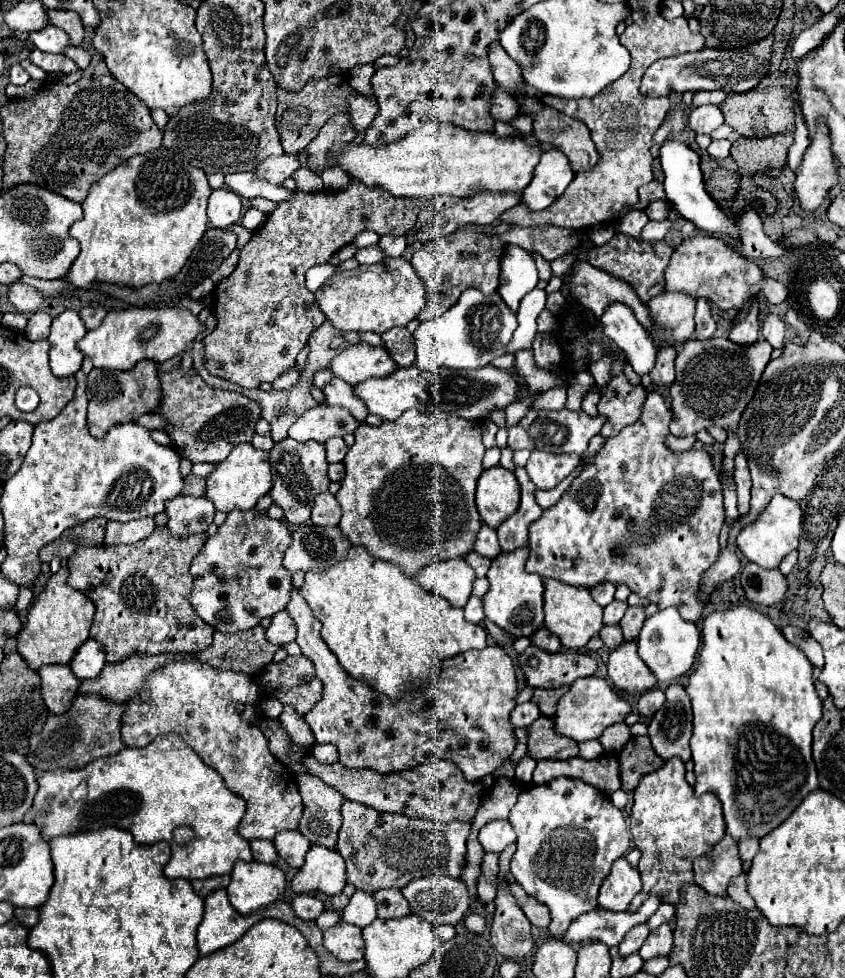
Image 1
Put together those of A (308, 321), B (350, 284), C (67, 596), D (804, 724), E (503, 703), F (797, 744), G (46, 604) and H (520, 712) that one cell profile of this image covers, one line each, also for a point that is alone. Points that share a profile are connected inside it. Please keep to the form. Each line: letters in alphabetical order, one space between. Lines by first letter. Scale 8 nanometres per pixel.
A
B
C G
D F
E
H

